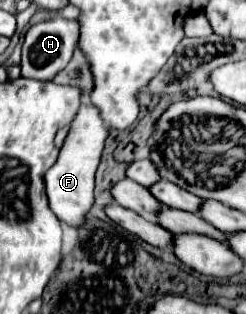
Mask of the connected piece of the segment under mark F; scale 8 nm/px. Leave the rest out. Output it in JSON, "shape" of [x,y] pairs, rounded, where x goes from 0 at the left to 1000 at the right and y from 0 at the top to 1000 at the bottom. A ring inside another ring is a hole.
{"shape":[[[329,338],[289,395],[280,433],[264,439],[264,459],[248,465],[232,516],[183,554],[199,662],[248,707],[280,713],[289,726],[337,726],[346,694],[378,656],[378,637],[386,637],[378,631],[378,561],[386,561],[394,522],[402,522],[435,427],[443,427],[443,414],[419,395],[394,344]]]}

